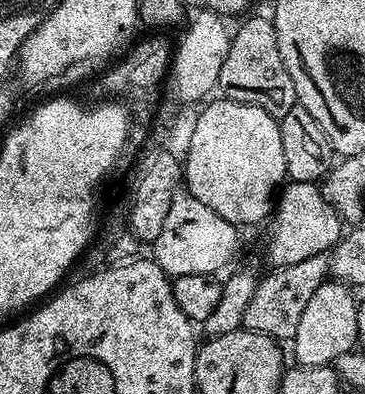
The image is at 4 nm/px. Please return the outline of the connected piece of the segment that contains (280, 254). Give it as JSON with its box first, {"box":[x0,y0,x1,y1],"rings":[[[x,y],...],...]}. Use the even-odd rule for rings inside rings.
{"box":[267,180,345,267],"rings":[[[288,180],[278,194],[270,225],[267,257],[272,261],[270,264],[275,267],[301,263],[301,259],[313,259],[330,254],[345,232],[343,218],[329,204],[322,188],[314,181]]]}

